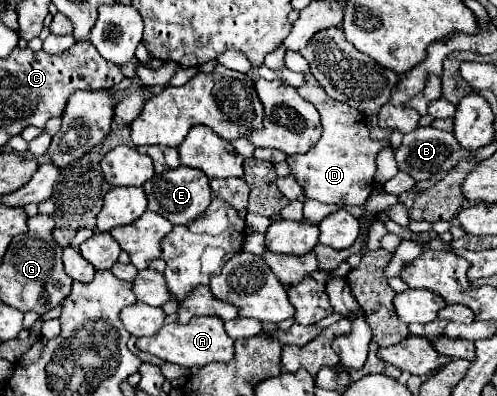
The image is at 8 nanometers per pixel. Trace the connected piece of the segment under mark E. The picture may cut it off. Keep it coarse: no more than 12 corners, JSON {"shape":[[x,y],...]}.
{"shape":[[183,165],[143,185],[149,211],[185,225],[207,211],[207,175]]}

